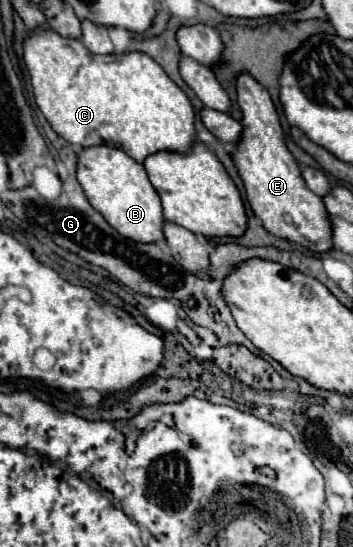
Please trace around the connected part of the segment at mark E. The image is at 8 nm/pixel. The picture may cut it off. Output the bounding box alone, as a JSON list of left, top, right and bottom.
[232,73,332,253]

